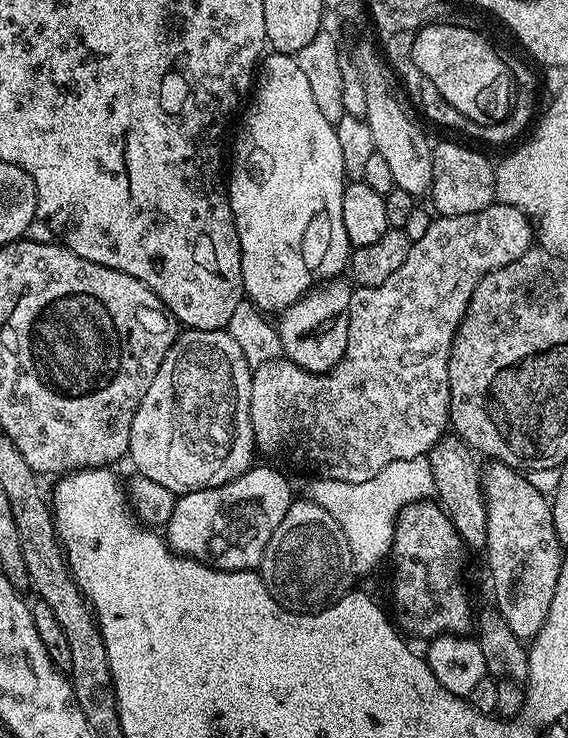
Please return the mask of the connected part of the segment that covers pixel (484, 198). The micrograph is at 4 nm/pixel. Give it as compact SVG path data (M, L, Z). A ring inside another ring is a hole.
M444 140L432 150L434 174L430 201L433 204L431 207L441 216L474 214L478 210L486 210L496 200L496 170L493 161L488 161L482 153L475 152L474 149L467 148L472 146L464 144Z

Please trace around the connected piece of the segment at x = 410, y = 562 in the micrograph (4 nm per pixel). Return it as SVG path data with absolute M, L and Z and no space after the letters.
M421 502L406 505L401 509L393 530L390 551L393 572L392 600L396 603L395 619L409 637L421 636L424 642L431 642L438 636L467 633L467 628L473 627L474 607L472 608L471 602L468 601L468 592L464 589L464 552L466 553L464 539L439 503Z

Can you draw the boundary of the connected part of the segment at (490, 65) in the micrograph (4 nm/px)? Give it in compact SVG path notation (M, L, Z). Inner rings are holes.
M452 23L427 24L416 33L412 57L418 70L422 70L425 81L433 84L458 114L466 114L466 118L479 124L505 120L514 107L514 84L512 88L507 62L482 33Z

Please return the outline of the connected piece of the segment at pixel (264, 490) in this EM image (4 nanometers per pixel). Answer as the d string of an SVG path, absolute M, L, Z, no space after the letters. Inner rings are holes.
M259 466L249 468L238 478L217 488L177 495L174 514L170 514L166 525L168 547L181 556L189 556L191 560L197 560L203 564L209 564L211 568L221 568L227 572L259 569L260 560L266 550L266 542L270 542L270 534L278 530L278 522L286 518L286 510L290 510L293 499L292 488L288 485L287 478L278 469L259 468Z

